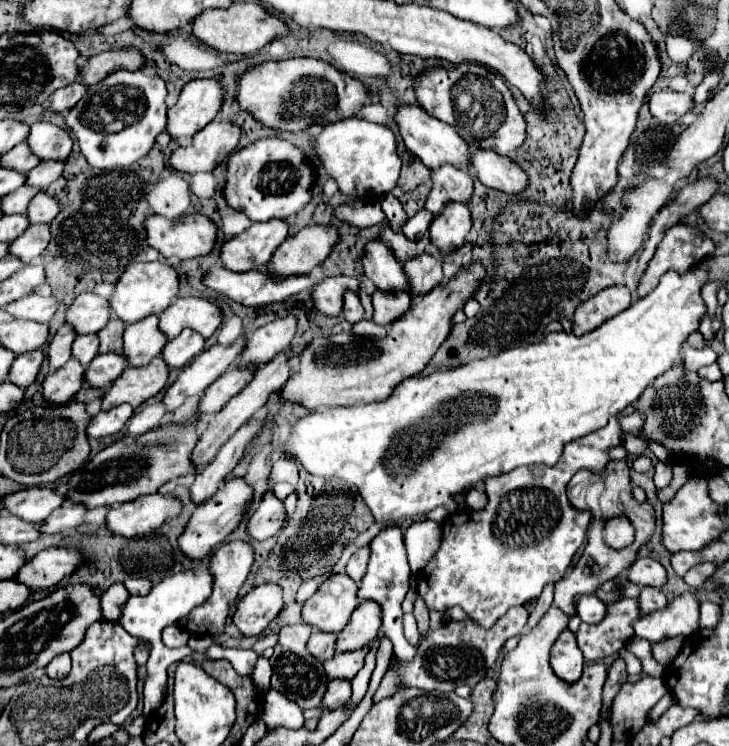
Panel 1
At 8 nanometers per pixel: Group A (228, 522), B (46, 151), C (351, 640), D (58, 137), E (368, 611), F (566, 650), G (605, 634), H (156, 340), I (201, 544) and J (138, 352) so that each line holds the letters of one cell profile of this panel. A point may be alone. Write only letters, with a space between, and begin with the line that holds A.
A I
B D
C E
F
G
H J

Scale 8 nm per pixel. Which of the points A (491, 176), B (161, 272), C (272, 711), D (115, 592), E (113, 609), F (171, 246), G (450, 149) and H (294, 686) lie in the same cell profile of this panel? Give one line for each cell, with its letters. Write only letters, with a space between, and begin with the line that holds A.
A
B
C
D E
F
G
H

